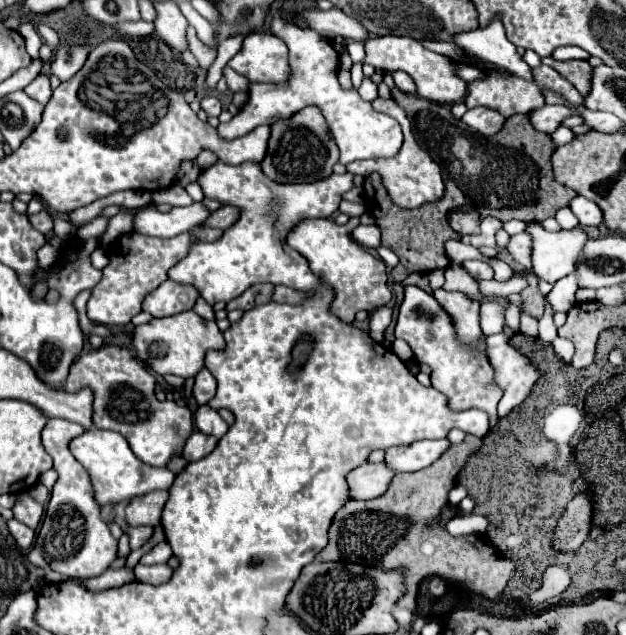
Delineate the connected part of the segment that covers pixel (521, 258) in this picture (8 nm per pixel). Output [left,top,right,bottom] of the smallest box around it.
[506,233,530,269]

